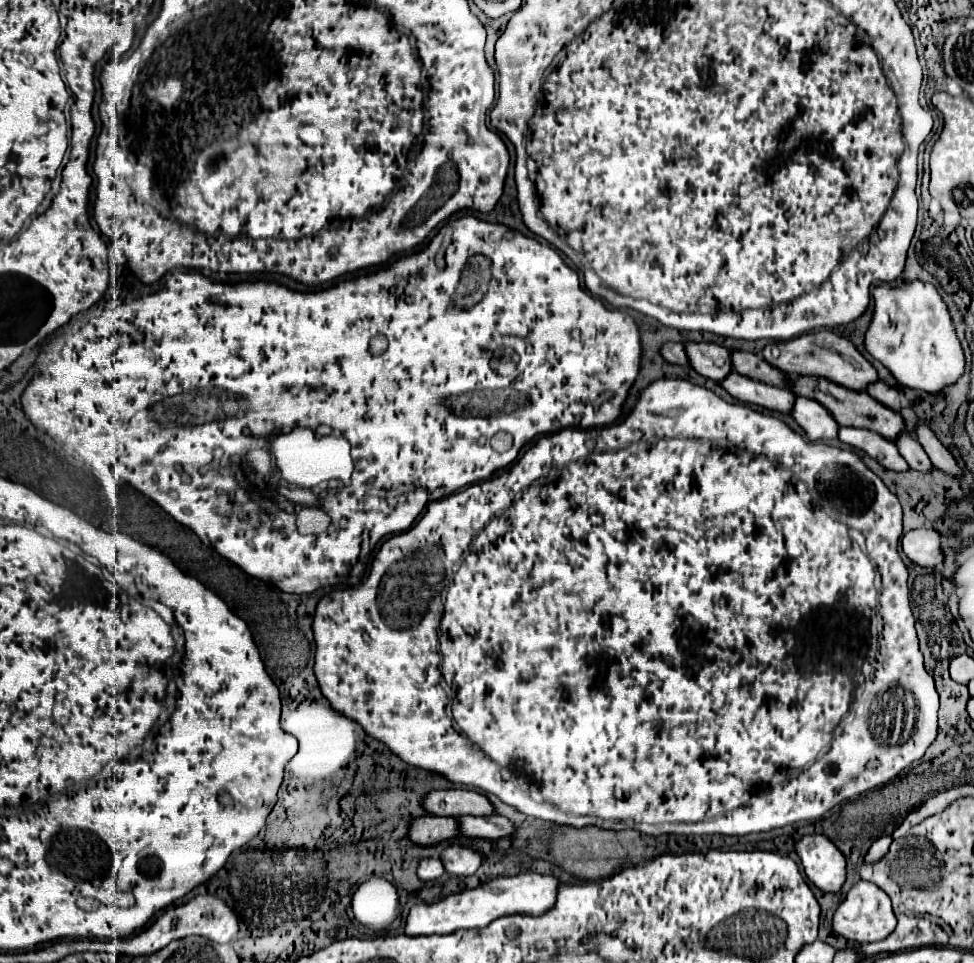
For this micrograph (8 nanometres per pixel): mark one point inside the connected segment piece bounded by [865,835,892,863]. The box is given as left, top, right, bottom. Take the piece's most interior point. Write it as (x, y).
(880, 847)

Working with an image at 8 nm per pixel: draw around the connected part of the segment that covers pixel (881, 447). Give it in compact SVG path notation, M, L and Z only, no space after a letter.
M841 427L839 431L839 441L845 445L851 445L859 451L865 451L869 457L873 457L879 465L891 471L909 471L909 465L903 461L897 445L877 433L871 433L867 429L851 429L851 427Z

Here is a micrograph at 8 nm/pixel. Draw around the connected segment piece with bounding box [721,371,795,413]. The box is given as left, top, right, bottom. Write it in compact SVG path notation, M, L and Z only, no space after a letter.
M735 371L721 385L735 399L739 399L743 403L759 405L759 407L765 407L765 409L771 409L771 411L779 411L779 413L791 413L793 411L795 393L791 393L791 391L787 391L783 387L771 387L771 385L765 385L765 383L755 381L751 377L739 375Z

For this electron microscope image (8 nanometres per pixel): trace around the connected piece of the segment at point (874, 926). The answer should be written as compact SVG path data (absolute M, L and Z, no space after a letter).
M863 879L849 889L847 897L843 899L843 903L839 905L839 909L833 915L833 931L843 935L845 939L857 941L857 943L881 941L895 929L895 925L897 925L897 919L893 915L889 895L883 889L879 889L875 883L863 881Z

